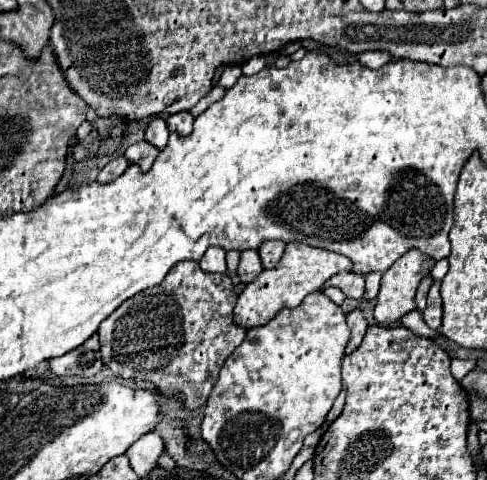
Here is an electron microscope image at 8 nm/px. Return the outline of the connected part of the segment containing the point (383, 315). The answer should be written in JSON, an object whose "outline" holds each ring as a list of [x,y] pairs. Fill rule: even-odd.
{"outline":[[[410,249],[402,255],[384,275],[380,283],[380,293],[374,305],[374,319],[378,323],[398,321],[404,313],[414,309],[414,295],[420,281],[426,277],[426,271],[434,263],[422,255],[418,249]]]}

